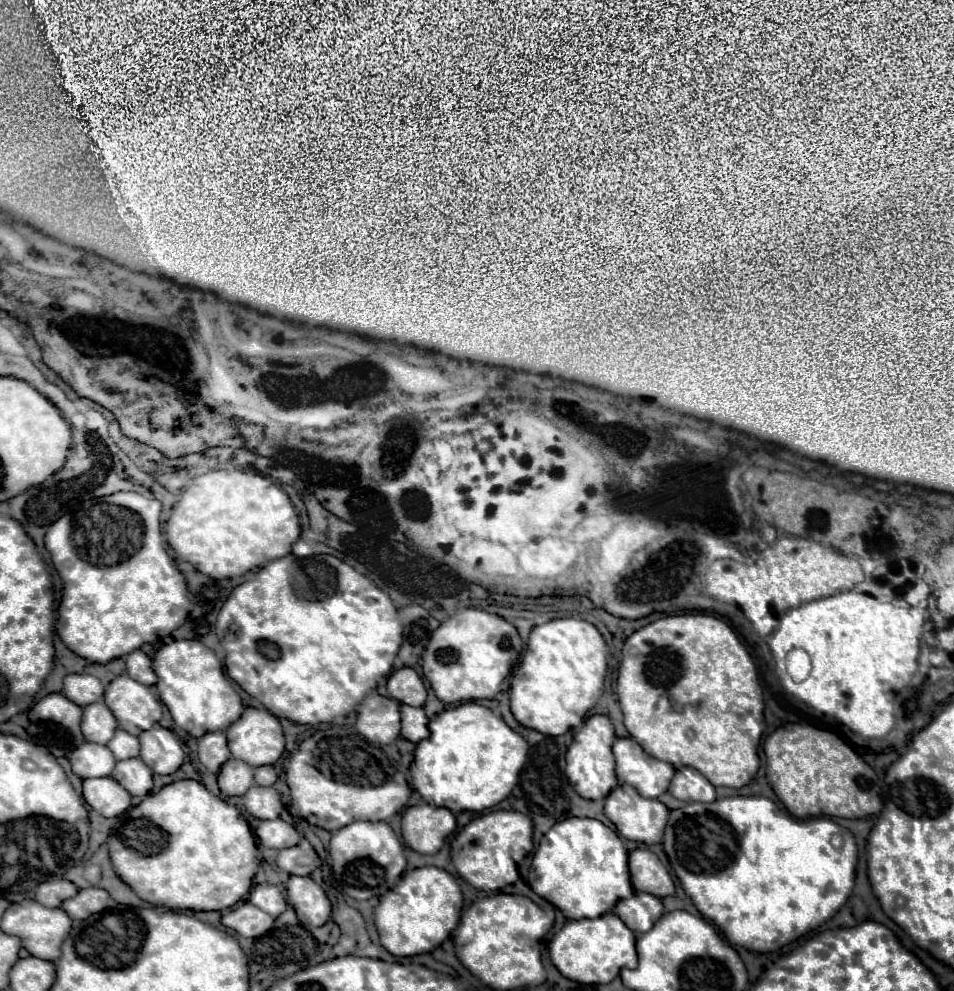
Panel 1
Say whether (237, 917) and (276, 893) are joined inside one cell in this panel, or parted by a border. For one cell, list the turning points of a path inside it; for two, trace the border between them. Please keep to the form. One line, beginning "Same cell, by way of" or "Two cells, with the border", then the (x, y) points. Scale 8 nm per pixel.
Two cells, with the border (247, 899), (254, 906), (257, 906), (258, 908), (260, 908), (260, 910), (264, 910), (264, 912), (267, 912), (268, 914), (271, 914), (277, 920)

